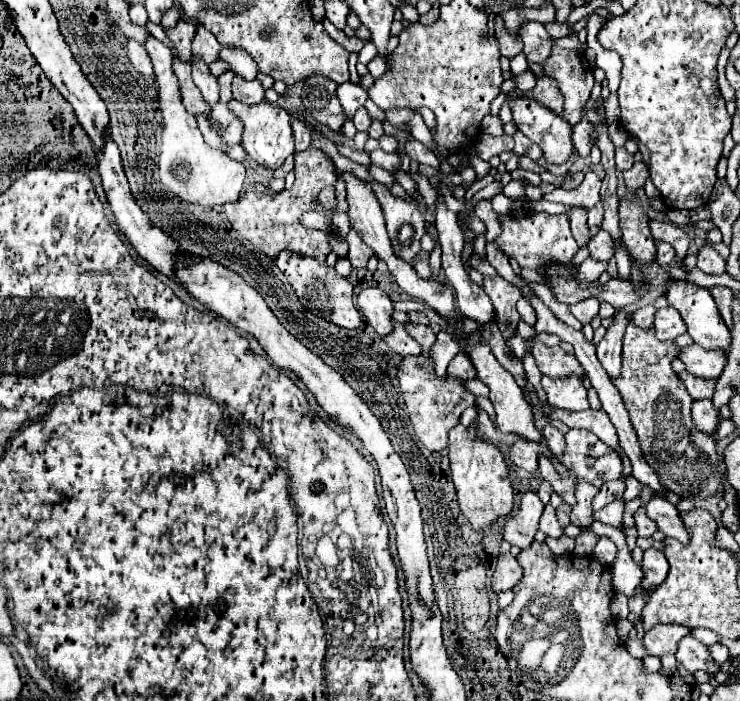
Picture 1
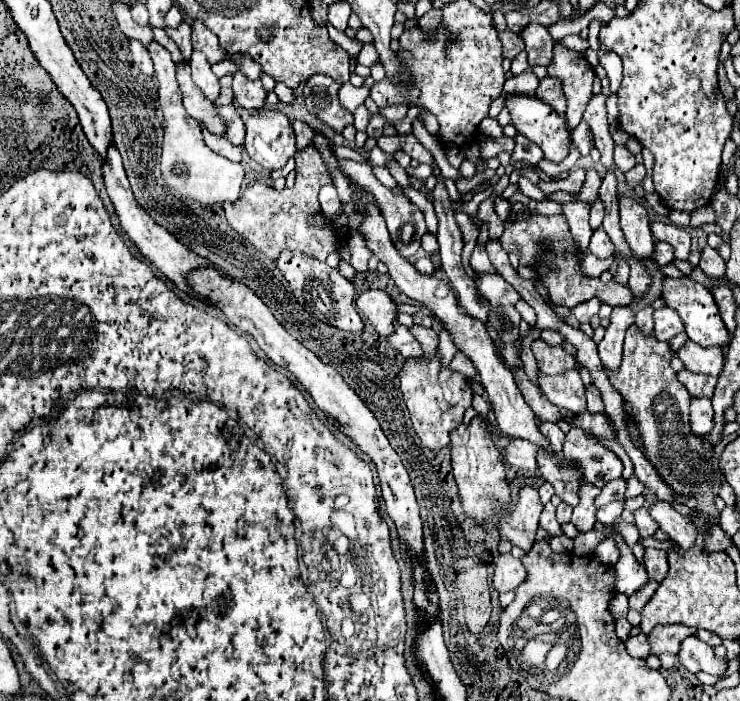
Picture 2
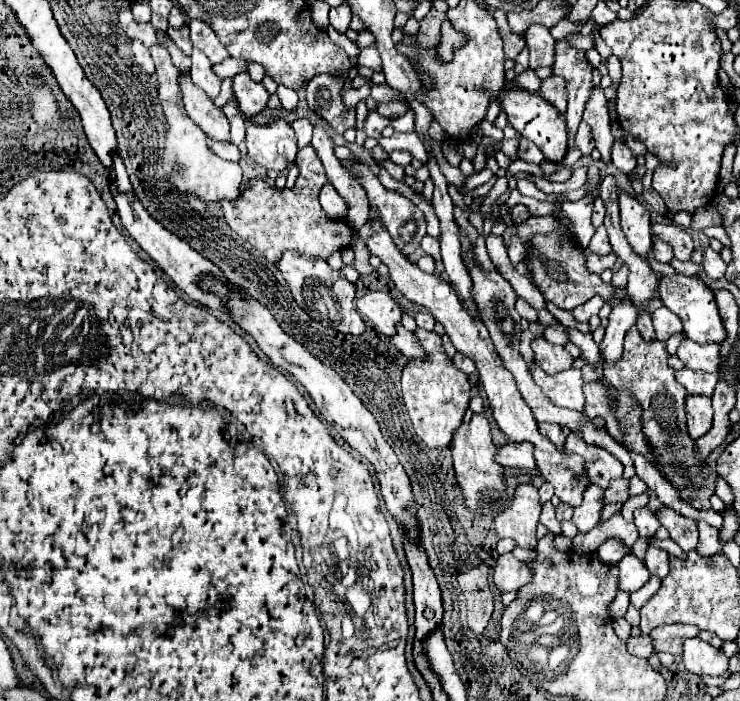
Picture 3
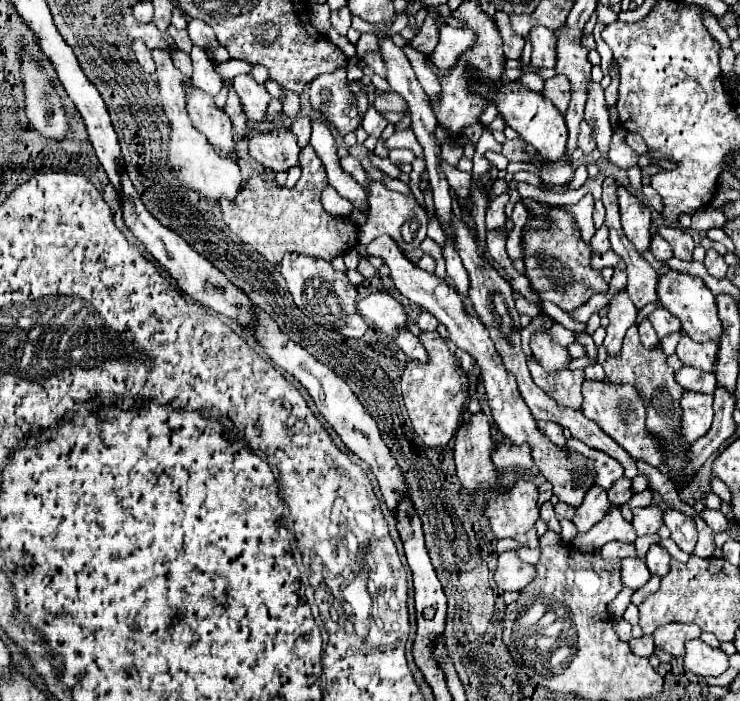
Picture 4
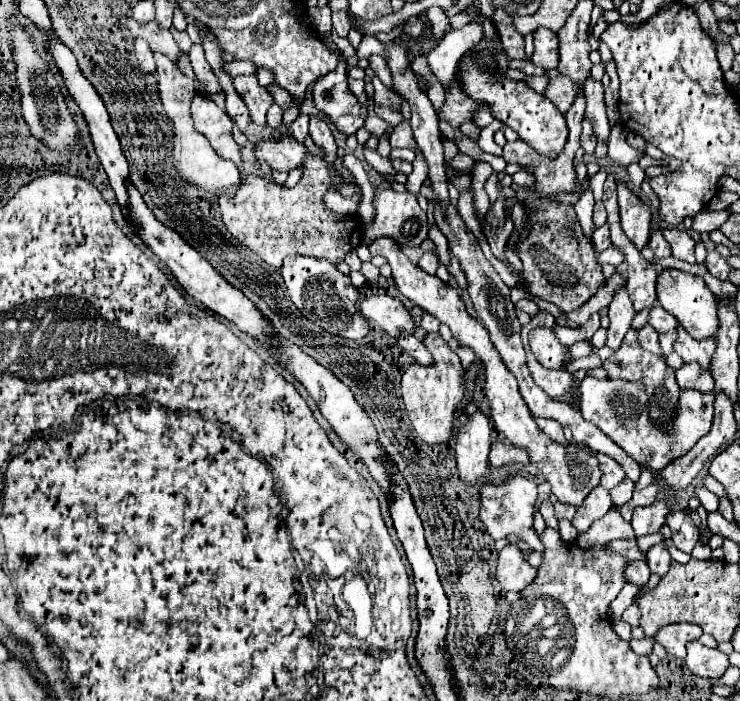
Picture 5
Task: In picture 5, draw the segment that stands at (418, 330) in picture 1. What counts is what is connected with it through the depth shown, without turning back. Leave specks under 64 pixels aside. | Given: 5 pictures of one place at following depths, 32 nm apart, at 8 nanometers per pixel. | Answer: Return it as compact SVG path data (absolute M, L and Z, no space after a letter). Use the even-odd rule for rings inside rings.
M438 332L426 334L424 344L432 352L434 362L442 362L442 364L434 364L434 366L422 366L416 362L410 364L402 374L402 400L416 434L424 440L424 444L436 446L436 444L446 444L452 438L452 428L460 412L466 384L464 384L464 368L458 356L450 350L450 346L442 340Z

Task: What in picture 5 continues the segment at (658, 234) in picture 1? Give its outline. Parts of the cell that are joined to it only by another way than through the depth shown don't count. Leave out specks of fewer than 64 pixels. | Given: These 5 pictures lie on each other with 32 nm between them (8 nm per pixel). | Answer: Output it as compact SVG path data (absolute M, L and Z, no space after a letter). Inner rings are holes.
M660 228L660 232L664 234L666 242L670 244L674 258L680 258L686 262L696 262L694 260L694 240L686 230L682 230L682 228Z

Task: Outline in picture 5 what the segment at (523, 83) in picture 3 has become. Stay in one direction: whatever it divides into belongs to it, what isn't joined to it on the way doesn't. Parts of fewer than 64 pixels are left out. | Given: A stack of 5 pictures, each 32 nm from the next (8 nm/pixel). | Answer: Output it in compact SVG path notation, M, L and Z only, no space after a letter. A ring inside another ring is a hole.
M527 76L526 84L538 93L544 93L549 79L546 76Z

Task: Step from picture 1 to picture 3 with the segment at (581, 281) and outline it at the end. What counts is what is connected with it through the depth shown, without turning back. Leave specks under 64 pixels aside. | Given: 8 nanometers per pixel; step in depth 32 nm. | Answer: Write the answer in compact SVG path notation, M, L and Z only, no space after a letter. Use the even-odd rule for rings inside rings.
M586 252L588 254L588 258L586 258L586 268L588 268L588 272L592 272L592 274L602 274L604 270L608 270L608 268L612 268L612 264L616 264L616 260L618 260L618 256L612 252L612 254L608 254L608 256L596 256L596 254L592 254L592 252Z

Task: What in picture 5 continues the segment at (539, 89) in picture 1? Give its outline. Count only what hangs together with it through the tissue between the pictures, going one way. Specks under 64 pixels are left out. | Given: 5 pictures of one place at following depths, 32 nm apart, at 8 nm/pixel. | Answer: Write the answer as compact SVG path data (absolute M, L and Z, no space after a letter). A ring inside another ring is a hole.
M568 76L550 78L550 82L544 90L544 96L548 96L552 100L552 104L564 114L570 108L572 98L576 96L576 84Z

